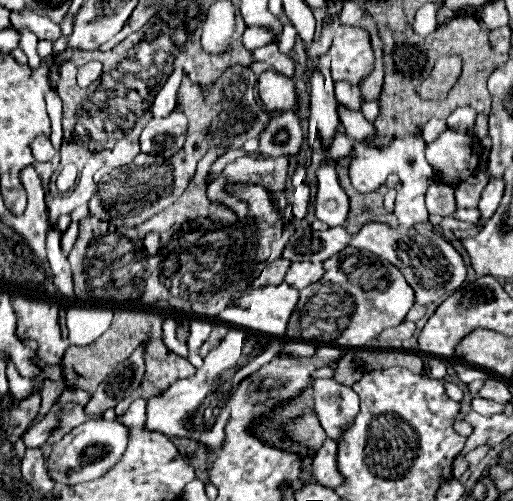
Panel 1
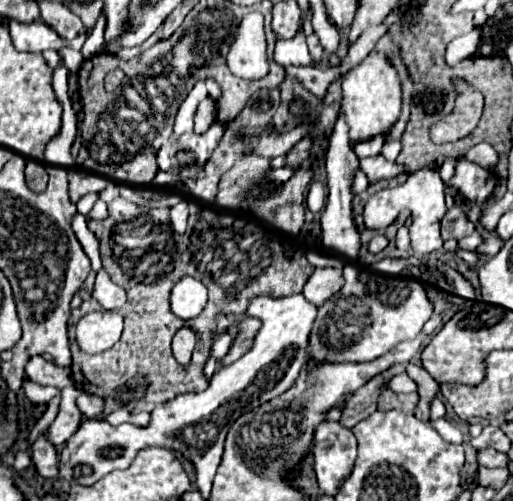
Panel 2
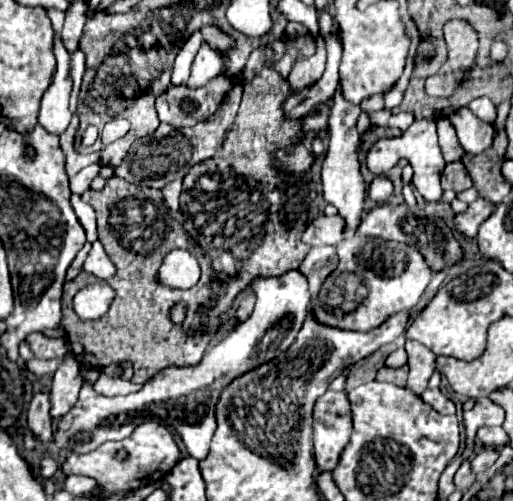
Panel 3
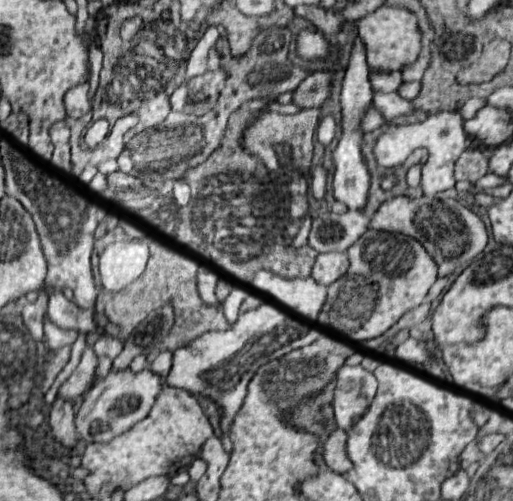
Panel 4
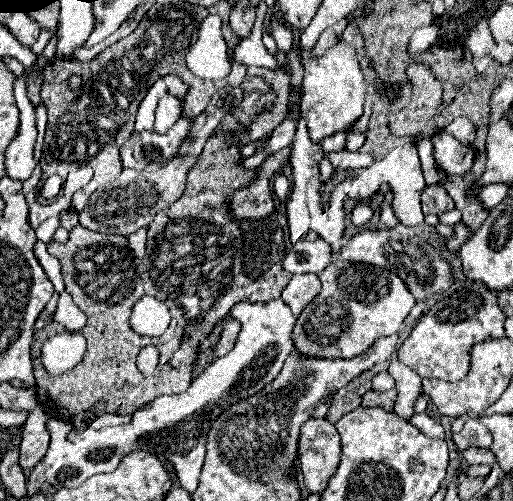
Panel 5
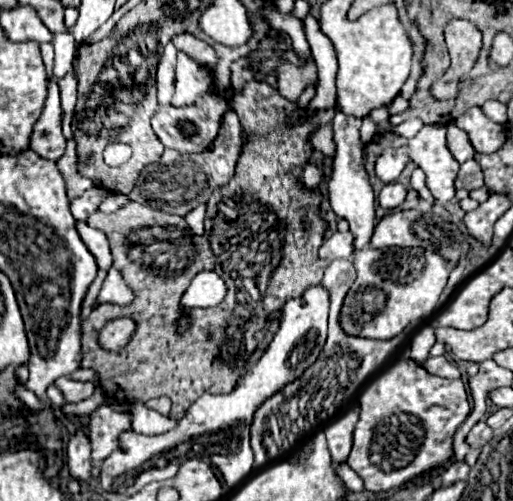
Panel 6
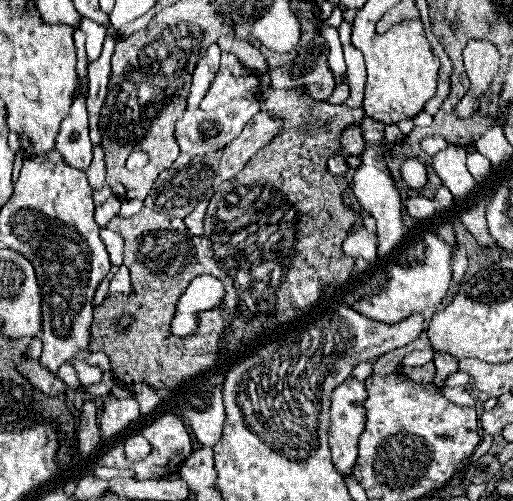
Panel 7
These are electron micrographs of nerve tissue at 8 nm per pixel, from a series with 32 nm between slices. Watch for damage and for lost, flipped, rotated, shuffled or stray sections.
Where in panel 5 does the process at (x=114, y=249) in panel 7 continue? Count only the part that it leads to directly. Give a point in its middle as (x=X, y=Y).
(x=52, y=267)

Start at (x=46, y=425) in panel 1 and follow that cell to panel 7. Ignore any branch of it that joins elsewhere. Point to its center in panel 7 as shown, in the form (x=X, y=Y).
(x=116, y=415)

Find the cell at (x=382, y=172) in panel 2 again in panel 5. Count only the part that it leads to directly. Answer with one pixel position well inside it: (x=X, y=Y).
(x=343, y=159)

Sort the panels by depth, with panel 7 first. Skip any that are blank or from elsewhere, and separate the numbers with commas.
7, 6, 3, 5, 2, 4, 1

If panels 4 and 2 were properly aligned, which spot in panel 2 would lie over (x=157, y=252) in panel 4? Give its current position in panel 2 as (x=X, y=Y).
(x=132, y=323)

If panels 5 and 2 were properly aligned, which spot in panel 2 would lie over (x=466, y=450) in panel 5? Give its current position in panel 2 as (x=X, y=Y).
(x=483, y=454)

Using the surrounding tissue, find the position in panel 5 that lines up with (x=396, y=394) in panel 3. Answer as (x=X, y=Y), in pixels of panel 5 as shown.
(x=385, y=418)

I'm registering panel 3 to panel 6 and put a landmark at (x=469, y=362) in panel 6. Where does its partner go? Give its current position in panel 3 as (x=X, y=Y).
(x=465, y=397)

